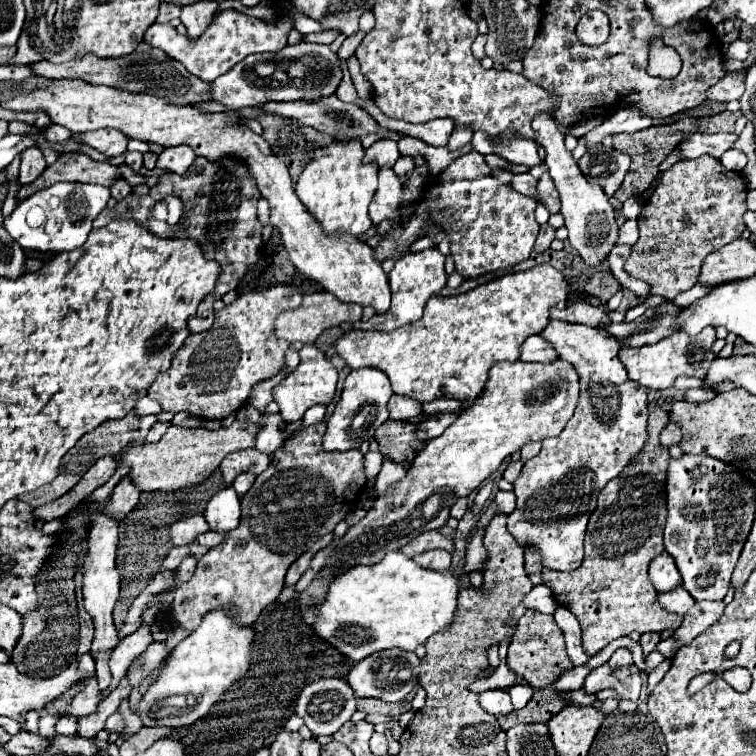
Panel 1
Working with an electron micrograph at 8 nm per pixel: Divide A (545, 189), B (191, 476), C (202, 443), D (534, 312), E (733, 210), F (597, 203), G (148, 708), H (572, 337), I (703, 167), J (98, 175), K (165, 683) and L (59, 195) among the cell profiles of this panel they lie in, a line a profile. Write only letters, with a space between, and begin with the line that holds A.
A
B C
D
E I
F
G K
H
J
L

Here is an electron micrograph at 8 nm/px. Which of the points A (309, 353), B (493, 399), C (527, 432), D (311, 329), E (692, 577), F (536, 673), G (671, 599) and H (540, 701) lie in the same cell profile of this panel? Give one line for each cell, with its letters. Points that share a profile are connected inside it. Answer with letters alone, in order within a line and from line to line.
A
B C
D
E
F
G
H

